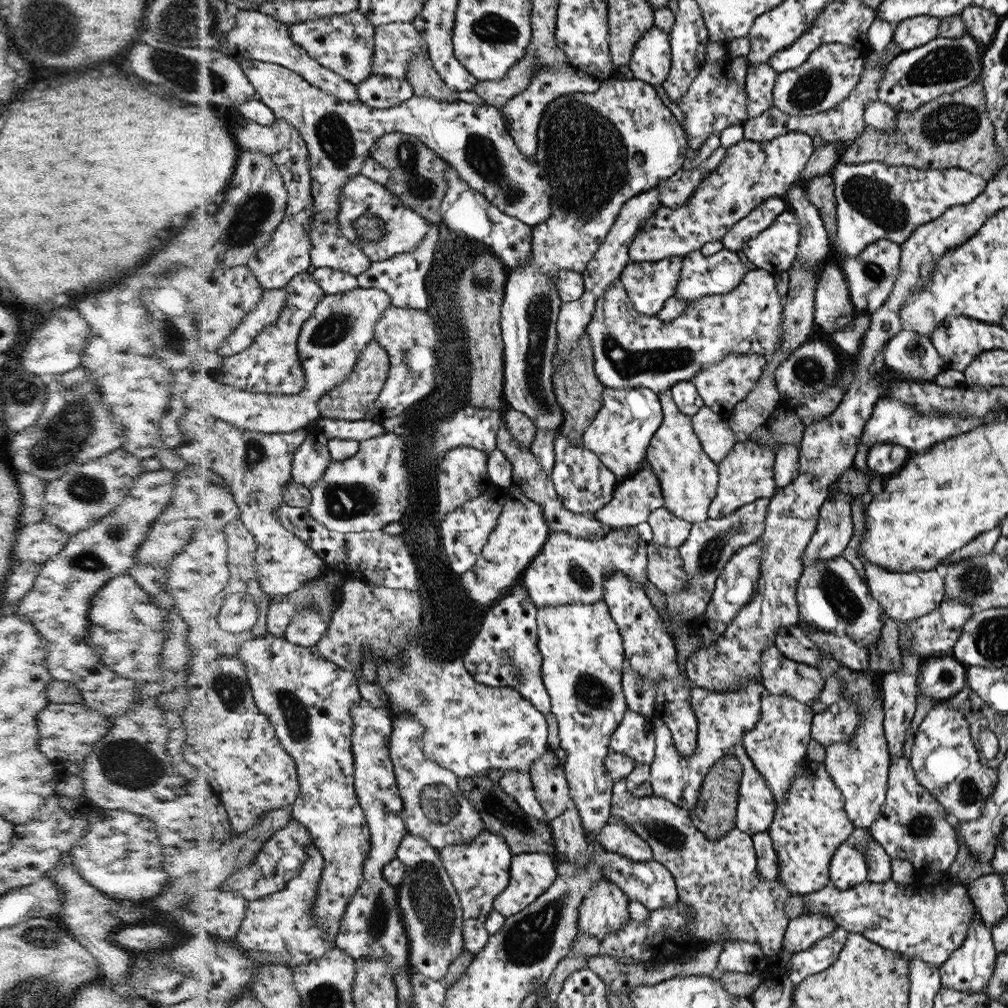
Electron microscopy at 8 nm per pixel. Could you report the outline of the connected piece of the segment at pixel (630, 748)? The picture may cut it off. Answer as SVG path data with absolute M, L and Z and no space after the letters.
M625 712L624 718L613 732L610 748L630 756L636 764L650 764L654 760L654 729L652 720L640 712Z

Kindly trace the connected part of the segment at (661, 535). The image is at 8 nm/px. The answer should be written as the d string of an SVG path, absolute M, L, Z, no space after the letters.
M663 506L652 512L647 522L653 530L652 541L668 548L679 548L691 531L690 522L674 516Z

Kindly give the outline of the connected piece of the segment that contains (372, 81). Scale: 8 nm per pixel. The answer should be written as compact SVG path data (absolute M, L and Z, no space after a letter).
M380 74L372 75L358 86L361 100L372 108L394 108L403 105L416 96L416 88L407 77L406 80L388 78Z

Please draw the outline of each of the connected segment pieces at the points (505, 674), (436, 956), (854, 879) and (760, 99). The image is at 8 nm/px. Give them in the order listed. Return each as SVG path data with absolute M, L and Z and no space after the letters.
M525 585L509 586L507 593L494 603L482 630L472 640L464 656L465 668L482 684L517 689L542 713L551 713L552 700L548 698L545 684L542 684L539 641L540 636L536 636L536 606L528 589Z
M410 833L401 844L399 859L407 866L406 878L399 889L401 908L411 938L411 964L414 972L444 982L453 960L464 951L465 912L460 907L440 850L432 847L424 838Z
M868 828L853 829L849 840L837 849L837 854L832 858L830 877L831 885L838 889L848 890L864 883L869 876L869 863L866 854L859 845L867 838L867 846L874 840Z
M769 63L747 66L745 72L745 94L749 103L749 118L759 117L774 104L774 83L779 73Z

